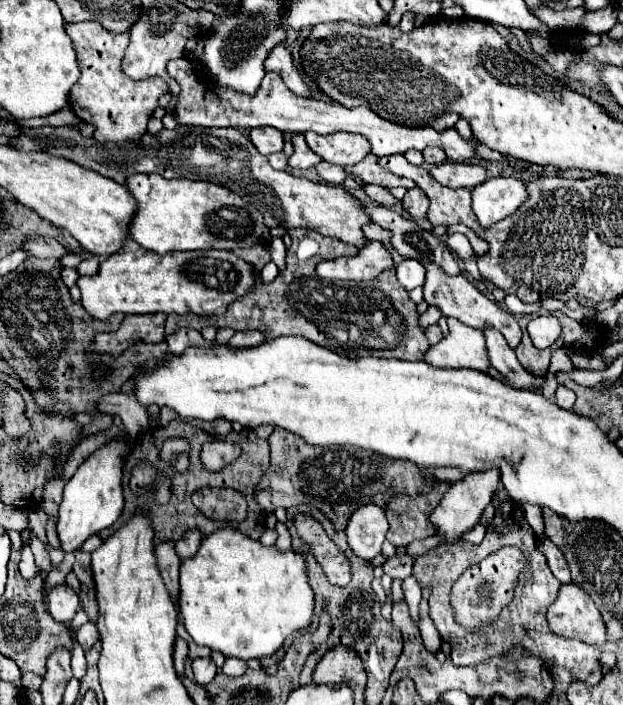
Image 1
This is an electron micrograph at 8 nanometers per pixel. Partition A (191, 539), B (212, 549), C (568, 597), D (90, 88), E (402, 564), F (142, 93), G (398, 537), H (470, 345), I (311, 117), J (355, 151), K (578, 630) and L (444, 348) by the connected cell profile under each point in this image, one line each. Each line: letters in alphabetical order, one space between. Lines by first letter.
A
B
C K
D F
E
G
H L
I
J

